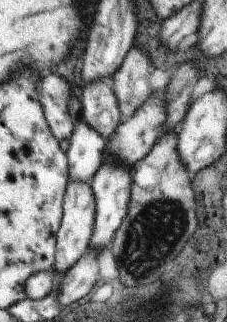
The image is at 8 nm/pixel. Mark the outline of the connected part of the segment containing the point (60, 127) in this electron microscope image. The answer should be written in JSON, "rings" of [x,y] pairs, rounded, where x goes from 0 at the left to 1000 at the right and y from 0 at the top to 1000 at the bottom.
{"rings":[[[220,227],[185,239],[154,273],[194,370],[229,419],[256,438],[273,429],[300,432],[326,391],[295,342],[313,311],[304,258],[273,236]]]}

